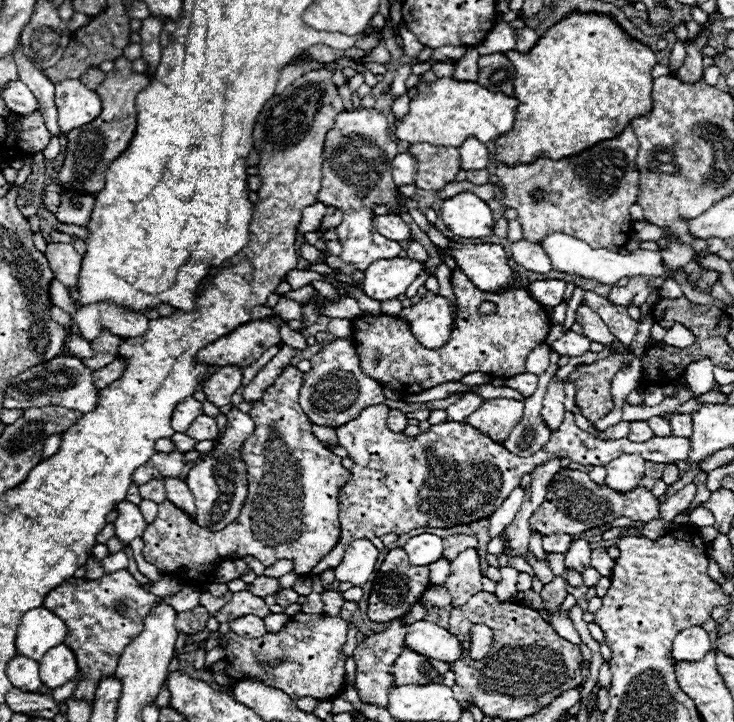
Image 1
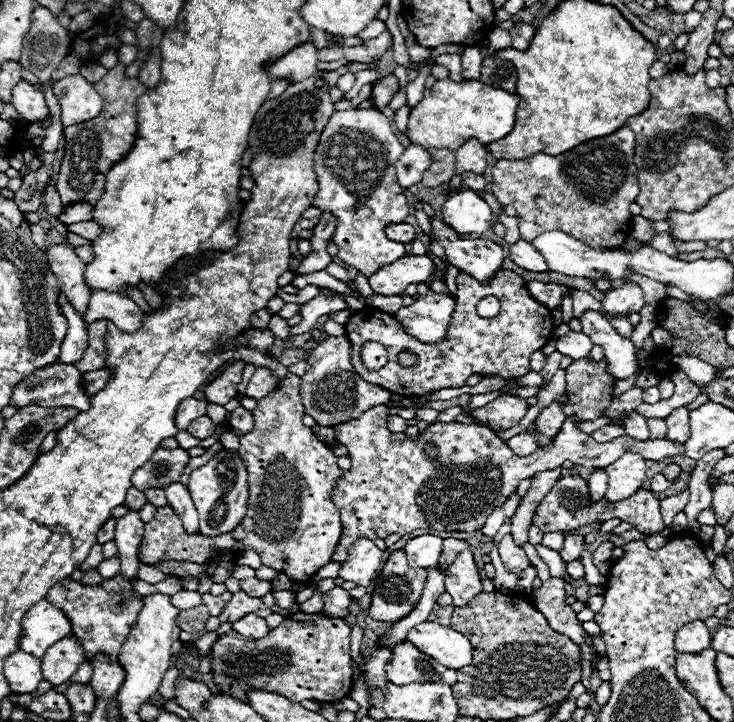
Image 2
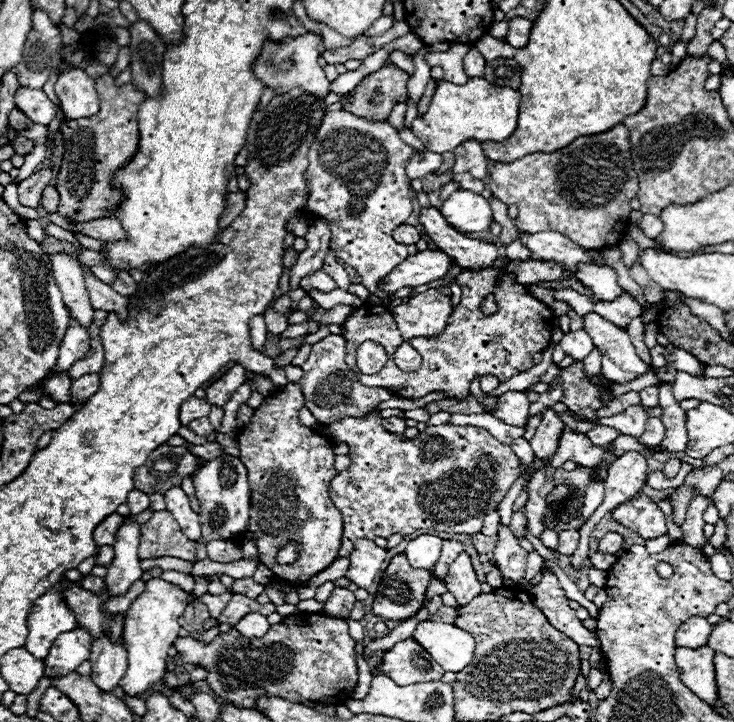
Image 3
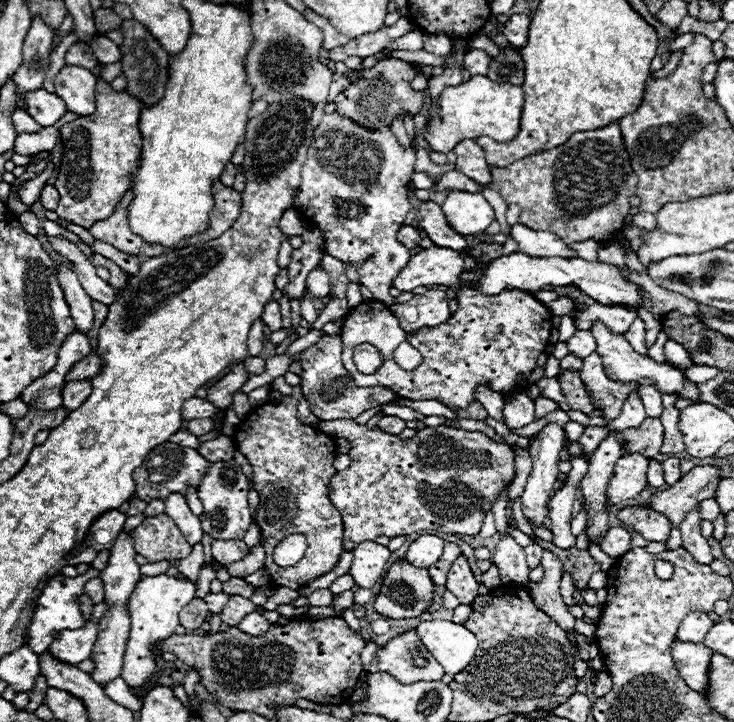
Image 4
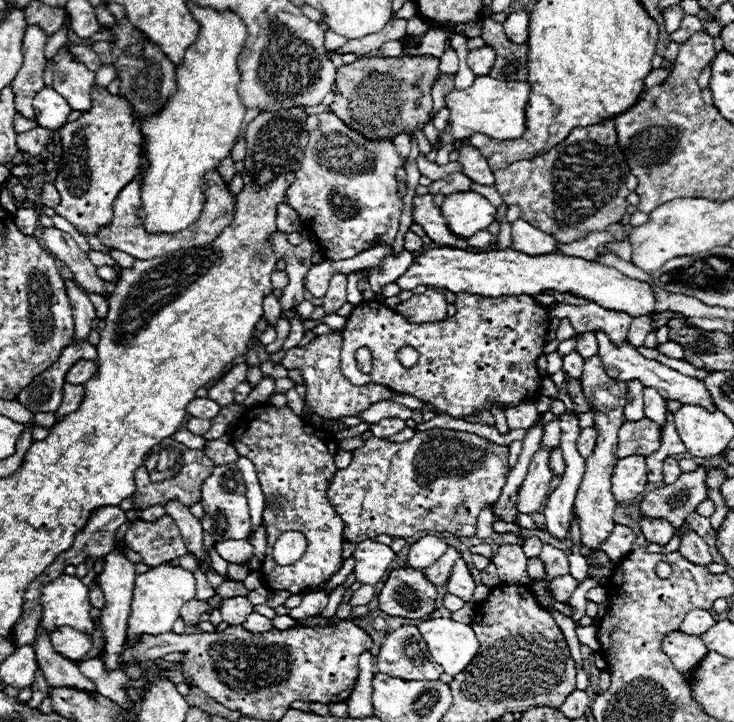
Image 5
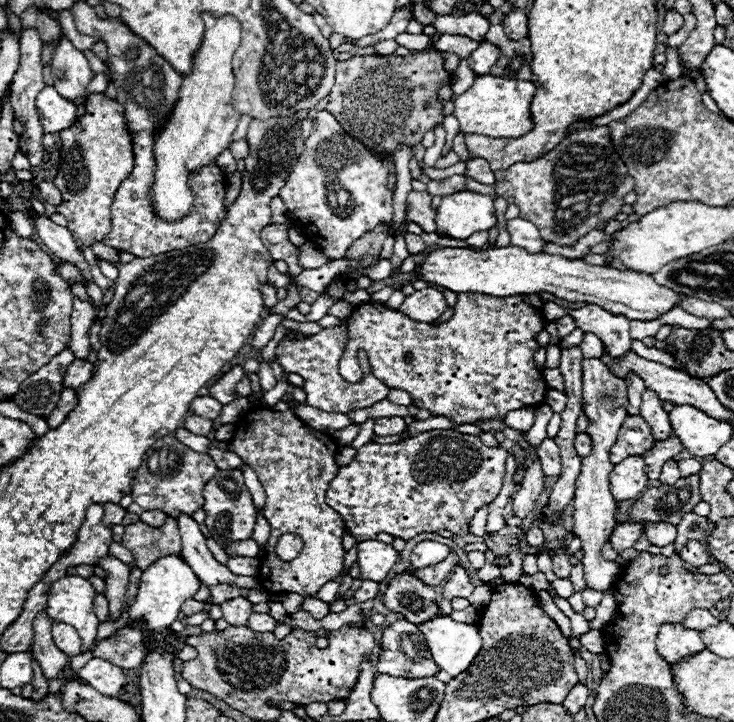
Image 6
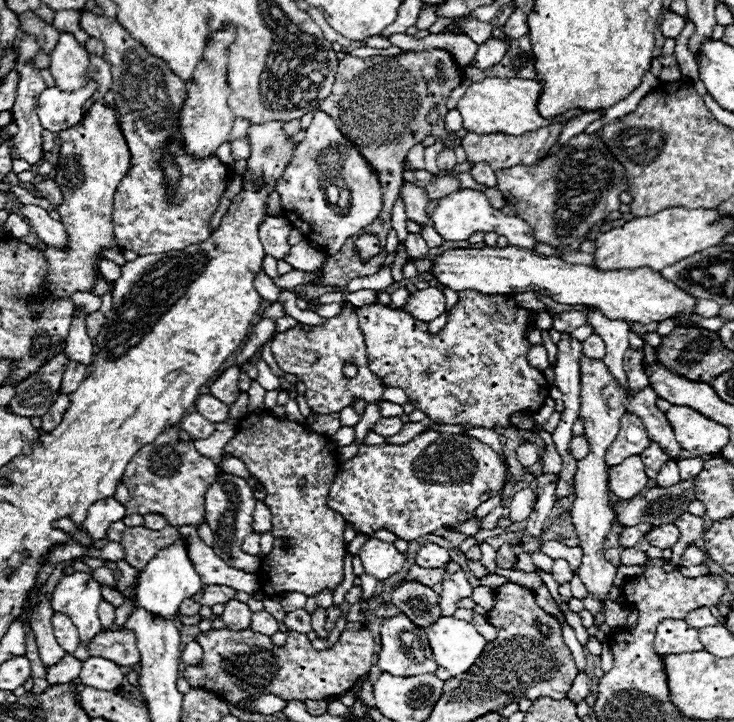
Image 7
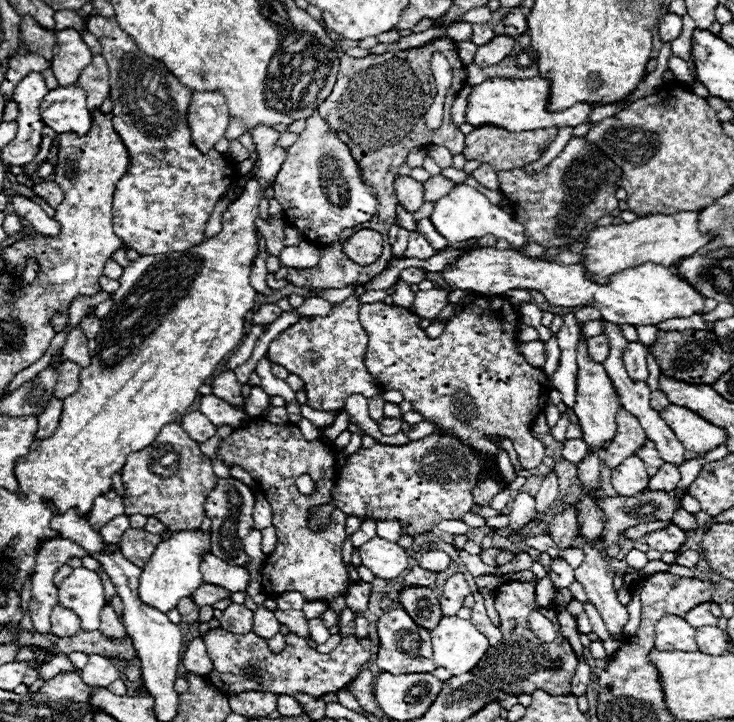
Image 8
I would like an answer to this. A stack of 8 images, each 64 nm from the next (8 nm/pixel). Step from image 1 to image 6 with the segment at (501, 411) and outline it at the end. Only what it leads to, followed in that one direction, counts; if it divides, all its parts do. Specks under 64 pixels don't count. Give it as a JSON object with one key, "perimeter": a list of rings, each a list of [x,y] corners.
{"perimeter":[[[520,408],[520,410],[512,410],[506,414],[504,424],[514,428],[514,430],[530,430],[534,424],[534,408]]]}

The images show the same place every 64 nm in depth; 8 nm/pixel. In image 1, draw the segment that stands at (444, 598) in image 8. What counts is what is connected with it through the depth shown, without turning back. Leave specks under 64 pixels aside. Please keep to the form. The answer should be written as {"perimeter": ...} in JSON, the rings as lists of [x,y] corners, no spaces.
{"perimeter":[[[468,548],[456,556],[450,564],[450,576],[444,586],[452,596],[452,606],[464,606],[474,594],[482,590],[480,560],[474,548]]]}

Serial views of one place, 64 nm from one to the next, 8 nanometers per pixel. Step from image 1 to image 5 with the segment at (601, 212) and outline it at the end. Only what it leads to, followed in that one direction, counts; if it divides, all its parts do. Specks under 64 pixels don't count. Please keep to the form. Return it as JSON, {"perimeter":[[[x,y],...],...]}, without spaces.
{"perimeter":[[[608,120],[604,124],[586,126],[586,128],[574,128],[566,140],[562,140],[556,148],[550,152],[536,156],[532,160],[520,160],[516,164],[510,164],[506,170],[494,172],[496,182],[494,188],[502,196],[506,204],[520,206],[522,214],[520,218],[536,226],[538,230],[550,234],[560,244],[570,244],[574,240],[580,240],[588,236],[594,230],[604,230],[612,222],[620,222],[626,214],[626,196],[636,190],[636,176],[630,174],[630,168],[624,160],[622,150],[616,142],[616,130],[614,122]]]}

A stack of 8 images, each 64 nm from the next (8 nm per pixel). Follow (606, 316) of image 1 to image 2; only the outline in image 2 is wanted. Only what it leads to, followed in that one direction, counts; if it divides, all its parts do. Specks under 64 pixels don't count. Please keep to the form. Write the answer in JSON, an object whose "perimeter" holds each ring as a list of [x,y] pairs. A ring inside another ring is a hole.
{"perimeter":[[[568,290],[566,292],[570,298],[572,298],[572,304],[574,304],[574,316],[580,316],[582,312],[586,310],[600,310],[600,302],[594,300],[590,294],[586,292],[578,292],[578,290]],[[606,316],[610,322],[612,322],[612,326],[622,334],[622,336],[626,336],[626,338],[630,338],[630,334],[632,334],[632,326],[630,326],[630,322],[628,322],[628,318],[624,318],[624,316],[618,316],[618,318],[612,318],[612,316]]]}

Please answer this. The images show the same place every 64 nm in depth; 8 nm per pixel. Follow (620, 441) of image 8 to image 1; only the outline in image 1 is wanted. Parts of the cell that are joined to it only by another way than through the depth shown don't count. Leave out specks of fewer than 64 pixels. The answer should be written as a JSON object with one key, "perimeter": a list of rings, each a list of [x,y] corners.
{"perimeter":[[[652,418],[648,420],[648,426],[652,428],[654,436],[670,436],[670,424],[664,418]]]}

